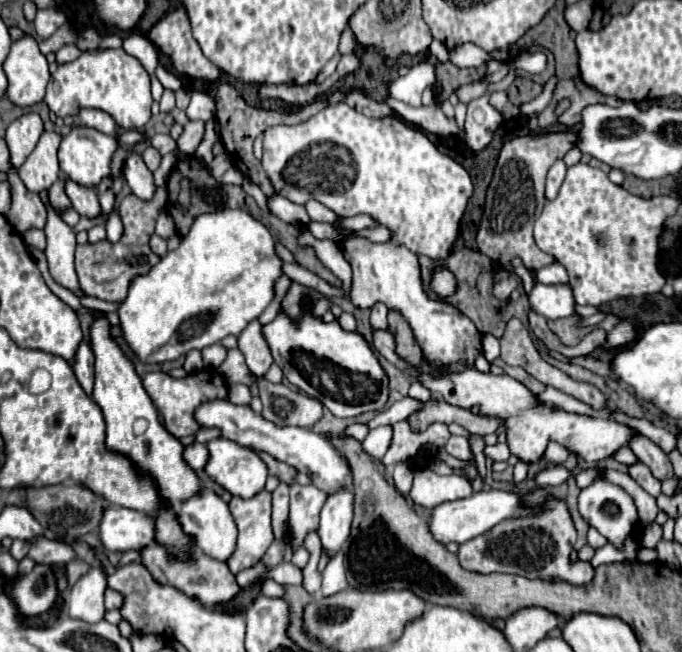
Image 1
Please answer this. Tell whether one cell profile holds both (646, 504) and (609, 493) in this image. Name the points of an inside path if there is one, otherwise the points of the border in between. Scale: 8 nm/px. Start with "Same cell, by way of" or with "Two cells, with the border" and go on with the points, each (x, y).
Two cells, with the border (605, 478), (624, 488), (634, 498), (640, 521)

